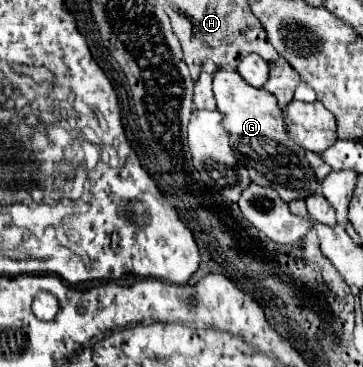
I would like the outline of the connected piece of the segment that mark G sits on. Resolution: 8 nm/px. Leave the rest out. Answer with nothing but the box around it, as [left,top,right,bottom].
[212,70,318,202]

